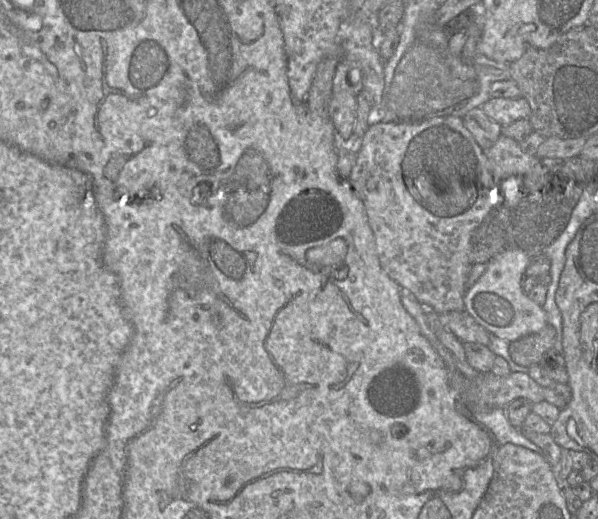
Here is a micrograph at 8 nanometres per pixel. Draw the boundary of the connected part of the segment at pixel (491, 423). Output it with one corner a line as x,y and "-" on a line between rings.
495,408
488,411
472,411
471,413
478,422
489,430
498,445
516,444
542,455
542,450
537,445
528,440
520,429
510,424
505,409

